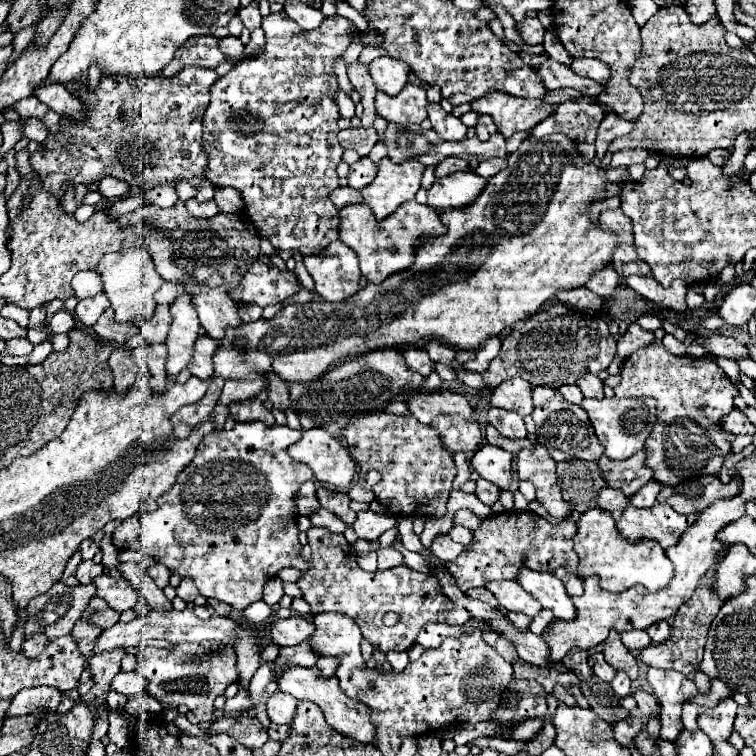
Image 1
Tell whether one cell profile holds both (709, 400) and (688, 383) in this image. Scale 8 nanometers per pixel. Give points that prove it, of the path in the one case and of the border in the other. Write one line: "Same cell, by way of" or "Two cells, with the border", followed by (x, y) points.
Same cell, by way of (693, 398)

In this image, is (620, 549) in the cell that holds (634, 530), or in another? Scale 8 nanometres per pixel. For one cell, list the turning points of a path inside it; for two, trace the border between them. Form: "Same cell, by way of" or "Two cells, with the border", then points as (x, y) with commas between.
Two cells, with the border (615, 519), (617, 530), (619, 530), (619, 534), (625, 540), (628, 540), (630, 543), (652, 540), (659, 543), (665, 551)

